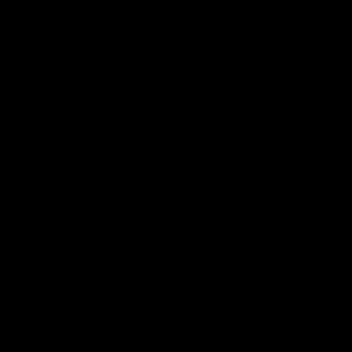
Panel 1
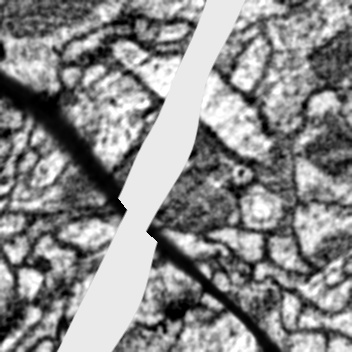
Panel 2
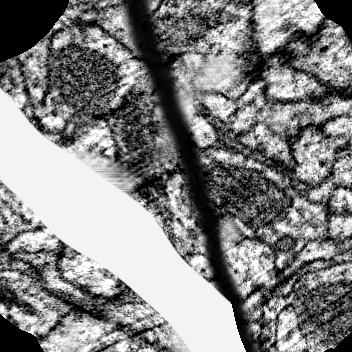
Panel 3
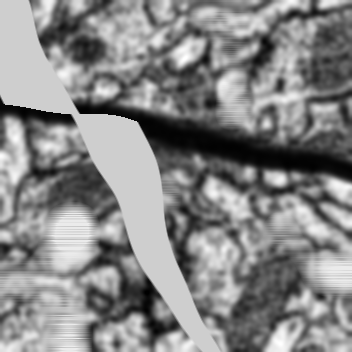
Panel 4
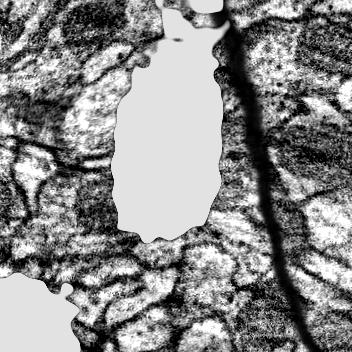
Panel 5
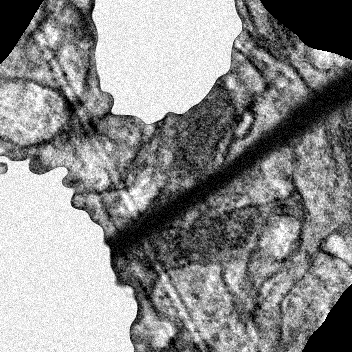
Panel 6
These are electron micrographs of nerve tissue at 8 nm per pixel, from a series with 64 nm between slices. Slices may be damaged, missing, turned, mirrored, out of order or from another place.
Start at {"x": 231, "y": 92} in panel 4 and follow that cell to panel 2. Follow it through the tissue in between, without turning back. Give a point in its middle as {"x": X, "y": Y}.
{"x": 250, "y": 65}

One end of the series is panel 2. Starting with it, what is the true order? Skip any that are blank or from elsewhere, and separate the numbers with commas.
2, 3, 6, 4, 5

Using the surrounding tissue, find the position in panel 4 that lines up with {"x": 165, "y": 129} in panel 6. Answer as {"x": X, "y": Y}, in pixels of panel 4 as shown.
{"x": 109, "y": 202}

